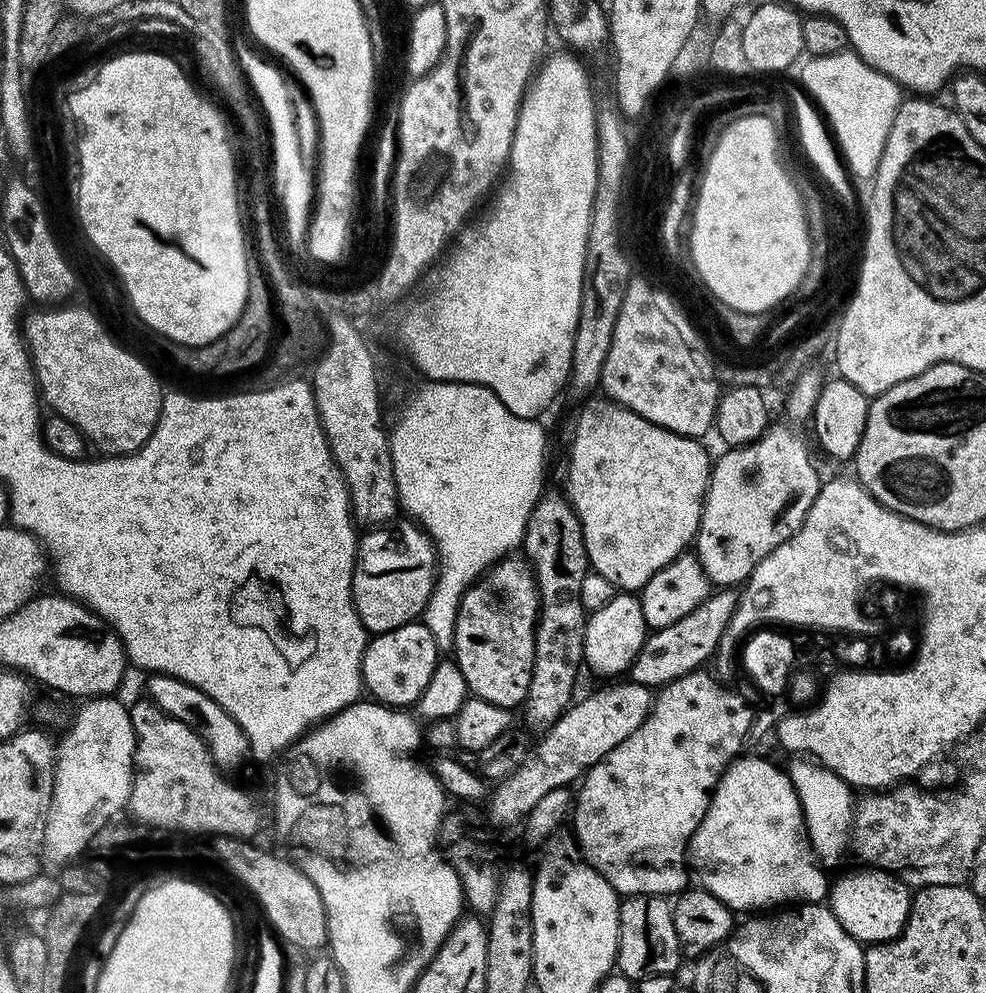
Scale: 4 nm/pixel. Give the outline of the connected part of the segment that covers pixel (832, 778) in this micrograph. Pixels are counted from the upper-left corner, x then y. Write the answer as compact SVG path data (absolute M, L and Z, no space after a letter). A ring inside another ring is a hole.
M796 758L792 765L787 765L786 771L792 779L796 793L800 798L800 805L804 810L805 823L809 826L809 835L813 843L826 855L832 856L835 852L840 852L848 844L848 839L854 836L854 795L850 785L831 769L811 758Z

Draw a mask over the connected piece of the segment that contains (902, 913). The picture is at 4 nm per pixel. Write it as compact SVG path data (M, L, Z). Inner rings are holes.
M879 866L867 867L838 877L830 888L830 907L834 918L842 922L842 930L846 930L846 934L864 946L896 939L906 926L913 897L909 885L899 875Z

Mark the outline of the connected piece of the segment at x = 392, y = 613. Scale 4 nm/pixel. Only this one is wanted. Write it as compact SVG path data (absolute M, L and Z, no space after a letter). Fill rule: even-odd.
M415 522L400 523L393 523L391 527L380 526L375 530L365 531L368 533L365 536L363 533L358 540L356 565L352 571L352 601L356 607L358 618L364 623L364 629L369 634L398 630L398 626L413 623L423 613L424 607L428 605L432 588L436 584L438 575L436 545L419 524Z

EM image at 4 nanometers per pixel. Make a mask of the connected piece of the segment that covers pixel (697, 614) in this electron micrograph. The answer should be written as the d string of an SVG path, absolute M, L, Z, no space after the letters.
M720 590L717 594L709 595L686 618L678 618L665 628L649 631L644 639L642 650L634 658L630 669L631 683L641 684L653 690L659 690L664 685L682 678L686 674L703 669L708 659L717 655L719 640L730 626L732 612L736 609L737 593L732 590Z

